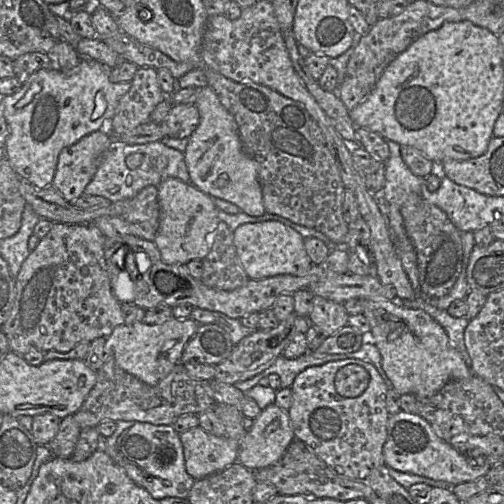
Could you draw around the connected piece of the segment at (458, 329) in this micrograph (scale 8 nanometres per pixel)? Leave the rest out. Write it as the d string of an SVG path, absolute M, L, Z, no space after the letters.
M396 296L391 301L395 304L402 304L404 307L410 309L423 310L435 319L446 331L451 346L453 346L460 353L461 357L465 361L465 364L470 368L471 358L467 352L464 341L465 328L469 323L467 318L454 318L449 315L446 310L441 310L430 305L419 296L410 300L400 300L400 298Z

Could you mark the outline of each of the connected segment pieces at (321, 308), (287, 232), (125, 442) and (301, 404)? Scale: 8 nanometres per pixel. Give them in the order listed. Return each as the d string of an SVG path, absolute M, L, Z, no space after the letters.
M320 296L313 297L313 309L308 322L329 337L348 324L349 314L342 303L336 303Z
M277 221L243 224L233 232L233 243L249 279L261 280L278 275L305 276L313 266L303 237Z
M116 422L114 433L103 439L102 450L154 499L188 498L195 480L186 471L183 444L175 429L171 425L154 425L148 422Z
M358 359L330 361L300 372L292 386L292 404L288 410L295 439L307 444L329 467L342 476L361 480L370 470L384 464L383 445L387 438L387 387L377 369Z

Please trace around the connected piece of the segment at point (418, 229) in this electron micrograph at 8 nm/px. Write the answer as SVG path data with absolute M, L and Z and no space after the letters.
M409 194L400 209L403 224L417 257L418 279L421 293L431 297L440 298L450 292L455 284L463 261L462 231L449 219L447 214L437 206L427 202L421 195Z

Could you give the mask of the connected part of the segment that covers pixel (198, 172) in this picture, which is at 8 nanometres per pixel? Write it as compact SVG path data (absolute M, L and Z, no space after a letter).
M206 85L196 89L197 99L193 105L198 109L200 120L189 136L184 152L191 184L211 197L236 205L249 216L262 216L266 211L258 179L258 162L244 152L236 121L221 104L213 88Z

